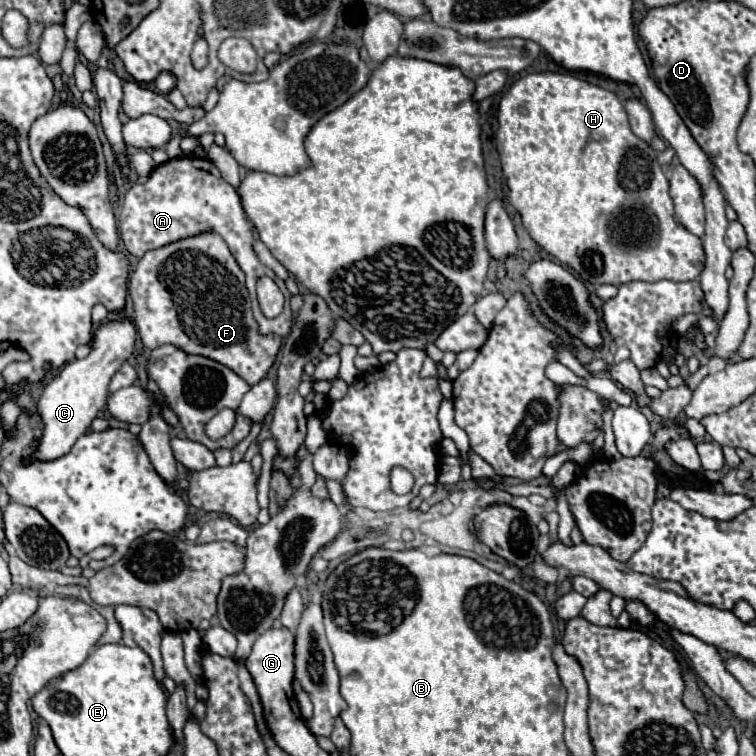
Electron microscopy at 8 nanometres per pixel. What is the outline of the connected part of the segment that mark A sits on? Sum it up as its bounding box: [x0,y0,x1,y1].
[118,156,292,336]

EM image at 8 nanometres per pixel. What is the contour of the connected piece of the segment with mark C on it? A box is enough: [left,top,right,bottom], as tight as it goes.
[34,318,136,460]

